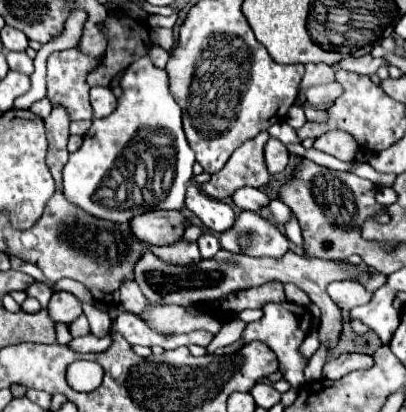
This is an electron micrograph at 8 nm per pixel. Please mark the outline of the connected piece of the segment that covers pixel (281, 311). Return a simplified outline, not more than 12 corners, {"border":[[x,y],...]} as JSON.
{"border":[[289,302],[267,304],[243,342],[259,340],[279,358],[293,388],[305,384],[299,346],[311,316]]}

